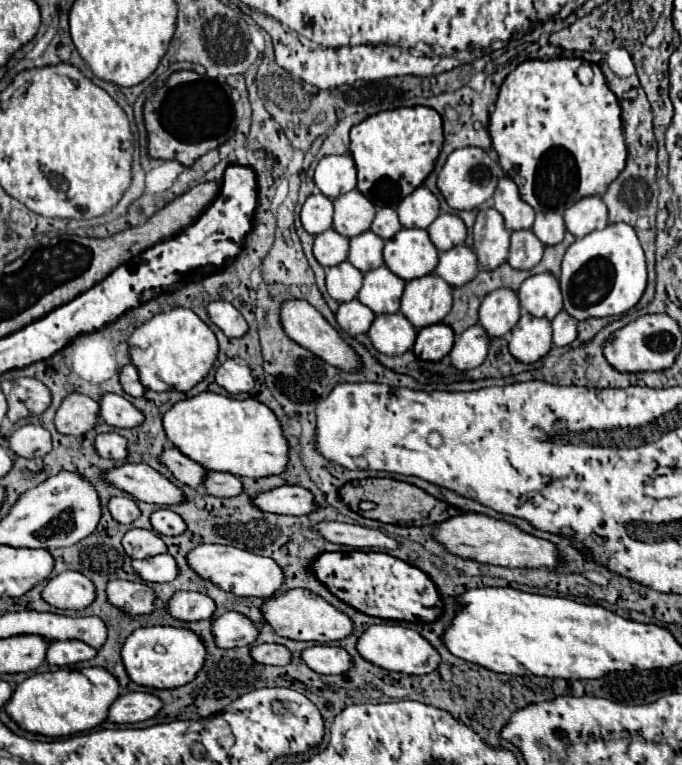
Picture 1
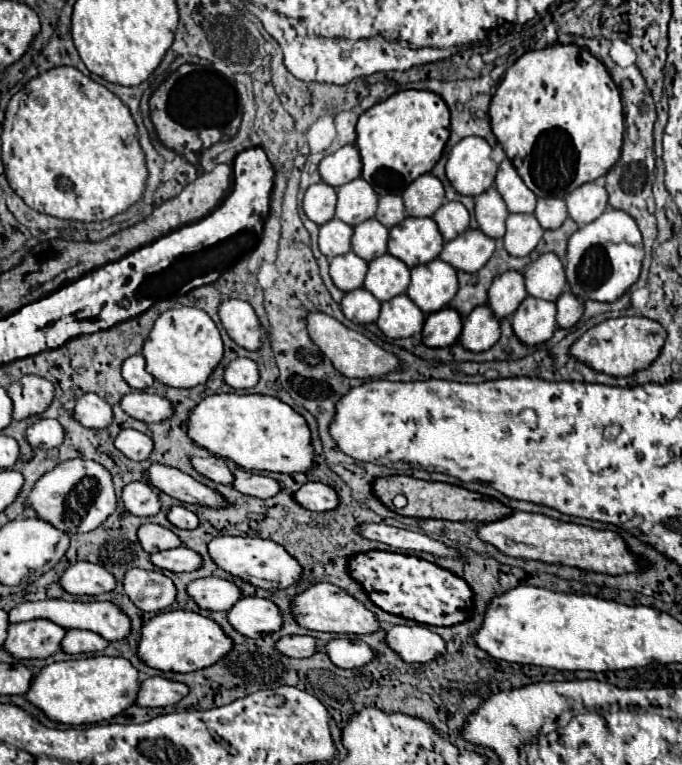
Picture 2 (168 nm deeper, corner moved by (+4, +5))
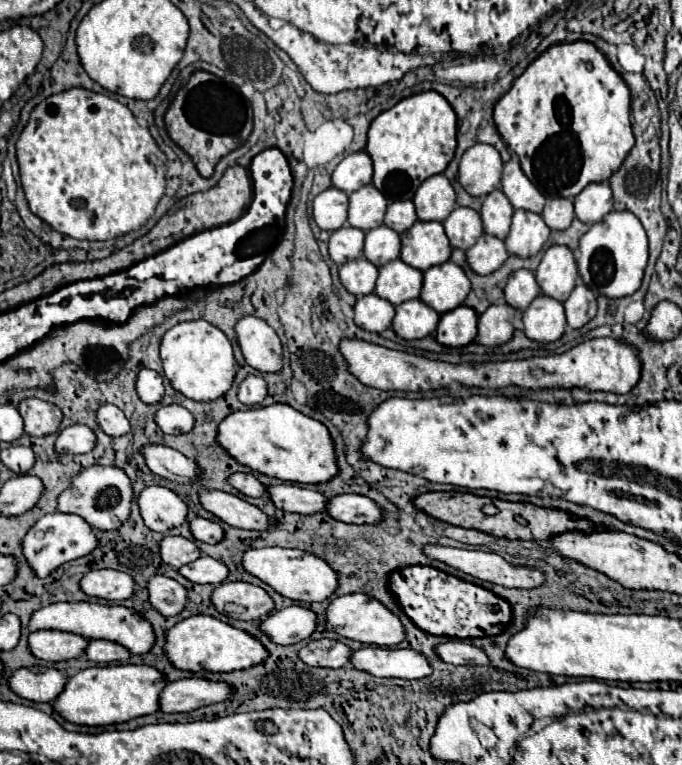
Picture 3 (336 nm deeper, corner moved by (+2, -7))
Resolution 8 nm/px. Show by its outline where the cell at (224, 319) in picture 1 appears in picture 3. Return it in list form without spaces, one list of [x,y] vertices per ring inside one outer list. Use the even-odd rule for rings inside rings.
[[[243,316],[235,324],[235,334],[245,362],[259,372],[279,372],[283,350],[273,328],[255,316]]]

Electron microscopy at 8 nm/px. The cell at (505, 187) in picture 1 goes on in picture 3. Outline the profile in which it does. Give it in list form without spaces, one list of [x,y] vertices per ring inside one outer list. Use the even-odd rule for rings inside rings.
[[[515,156],[503,166],[501,192],[509,198],[509,202],[515,210],[527,210],[527,212],[541,214],[541,210],[545,206],[543,194],[523,174],[519,160]]]

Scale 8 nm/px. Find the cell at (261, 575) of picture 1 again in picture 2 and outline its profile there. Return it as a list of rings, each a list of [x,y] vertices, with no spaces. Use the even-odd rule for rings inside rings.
[[[217,536],[209,542],[209,554],[217,562],[219,568],[231,572],[233,576],[239,576],[259,588],[265,590],[277,590],[277,588],[289,588],[291,584],[299,582],[303,574],[303,566],[297,562],[295,556],[291,556],[281,544],[265,538],[237,538],[237,536]]]

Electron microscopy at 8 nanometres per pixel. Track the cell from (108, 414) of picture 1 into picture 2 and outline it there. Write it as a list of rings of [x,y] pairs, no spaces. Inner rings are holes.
[[[131,392],[121,400],[123,410],[141,422],[163,422],[173,416],[173,404],[157,394],[149,392]]]

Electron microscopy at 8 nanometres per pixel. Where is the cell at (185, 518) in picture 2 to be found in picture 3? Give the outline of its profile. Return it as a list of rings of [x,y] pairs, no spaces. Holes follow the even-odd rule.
[[[193,518],[189,522],[191,534],[195,540],[199,542],[207,542],[207,544],[217,544],[219,540],[223,540],[223,530],[219,524],[205,520],[205,518]]]

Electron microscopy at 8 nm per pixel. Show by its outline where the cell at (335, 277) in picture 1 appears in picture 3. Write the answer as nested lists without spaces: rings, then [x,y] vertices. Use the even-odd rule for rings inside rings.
[[[359,256],[359,258],[347,262],[347,264],[343,264],[339,268],[339,280],[357,298],[359,296],[367,296],[375,288],[377,268],[369,260],[365,260],[365,258]]]

